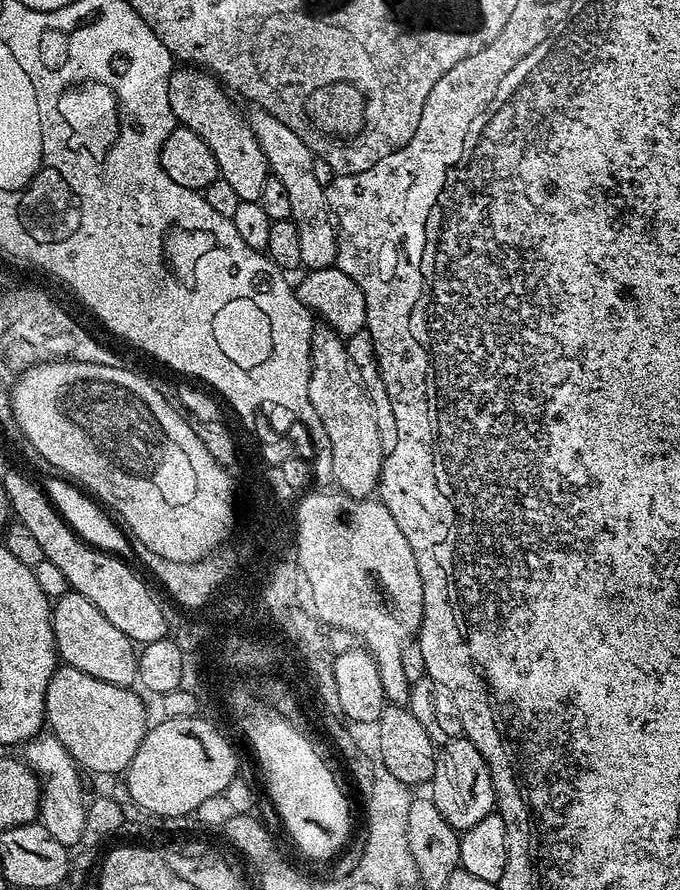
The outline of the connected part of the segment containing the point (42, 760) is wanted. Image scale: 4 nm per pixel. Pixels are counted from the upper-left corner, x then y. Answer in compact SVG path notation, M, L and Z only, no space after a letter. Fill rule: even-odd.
M41 734L35 740L28 741L23 745L22 752L24 763L42 778L39 823L50 830L58 842L66 846L79 845L84 839L84 823L88 813L84 788L80 785L81 769L66 746L62 746L62 742L58 742L58 738L51 734Z

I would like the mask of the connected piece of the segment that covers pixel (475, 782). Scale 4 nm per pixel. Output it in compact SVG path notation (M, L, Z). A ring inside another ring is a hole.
M466 738L451 740L437 751L434 774L430 781L430 795L438 814L451 828L463 830L482 822L482 818L493 815L496 808L496 791L486 758Z

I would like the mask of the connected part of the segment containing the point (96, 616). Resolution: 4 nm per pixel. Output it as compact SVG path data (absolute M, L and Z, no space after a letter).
M69 591L52 604L52 629L56 643L56 655L67 667L82 670L82 674L90 674L90 678L98 678L102 682L110 682L110 686L132 688L138 680L137 645L118 626L112 625L90 602L90 598L82 598L82 594Z

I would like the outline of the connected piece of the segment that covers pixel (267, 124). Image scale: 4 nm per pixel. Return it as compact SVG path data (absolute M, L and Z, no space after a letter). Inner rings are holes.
M259 106L247 113L248 124L254 130L254 138L258 146L262 146L262 154L266 154L268 171L282 182L290 197L291 220L298 226L298 247L302 250L302 265L305 269L331 268L336 262L336 222L331 208L328 206L328 193L325 181L320 181L316 173L318 161L312 152L294 134L286 122L282 122L272 112Z

